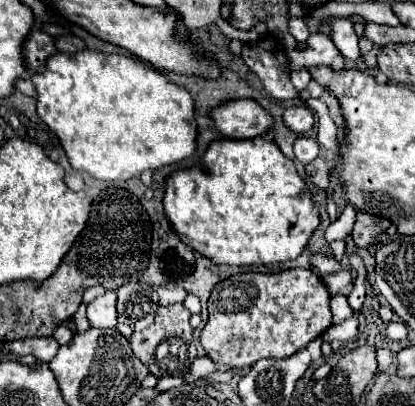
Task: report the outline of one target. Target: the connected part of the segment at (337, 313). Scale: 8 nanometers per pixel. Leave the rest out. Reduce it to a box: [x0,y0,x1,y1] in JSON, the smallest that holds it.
[331,293,353,325]

